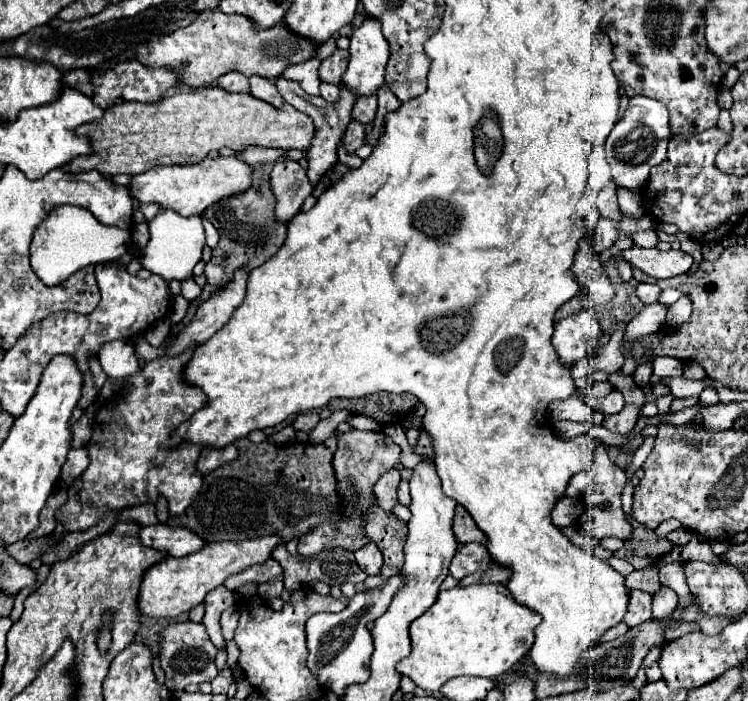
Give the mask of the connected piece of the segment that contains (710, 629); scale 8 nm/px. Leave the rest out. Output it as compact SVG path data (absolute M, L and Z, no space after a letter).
M699 617L699 621L695 621L697 629L703 633L703 635L713 635L713 633L719 633L727 623L731 623L731 619L727 617Z

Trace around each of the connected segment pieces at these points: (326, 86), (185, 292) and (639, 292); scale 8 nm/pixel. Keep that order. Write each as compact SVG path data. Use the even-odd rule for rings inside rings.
M321 83L321 97L329 103L339 101L339 87L335 87L331 83Z
M187 279L187 281L183 281L181 283L181 295L187 299L187 301L193 301L193 299L197 299L197 295L201 293L201 287L197 287L195 285L195 281L193 279Z
M639 283L635 287L635 295L639 297L639 301L643 301L645 305L649 303L657 303L659 295L661 295L661 289L657 285L649 285L649 283Z

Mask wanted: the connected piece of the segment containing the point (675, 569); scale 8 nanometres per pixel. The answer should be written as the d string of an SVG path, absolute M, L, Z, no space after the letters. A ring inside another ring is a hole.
M663 563L659 568L659 581L661 585L671 587L679 595L679 607L687 607L693 601L693 595L687 589L685 575L683 572L683 563Z

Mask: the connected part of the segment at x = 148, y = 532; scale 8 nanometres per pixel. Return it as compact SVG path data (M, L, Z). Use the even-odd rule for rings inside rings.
M169 525L141 527L139 539L145 547L163 551L171 557L185 557L185 555L191 555L203 547L203 541L189 529L169 527Z

